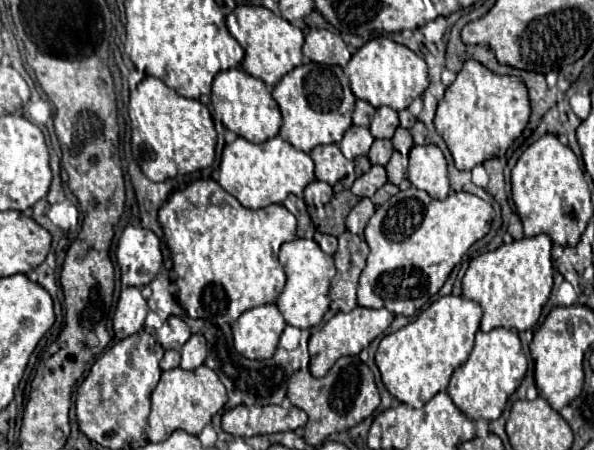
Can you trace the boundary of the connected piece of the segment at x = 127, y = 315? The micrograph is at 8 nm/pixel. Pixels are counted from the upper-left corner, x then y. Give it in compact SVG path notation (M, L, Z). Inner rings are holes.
M127 287L121 291L115 315L113 315L113 331L117 339L125 339L129 335L135 335L149 313L149 305L143 299L141 291L137 287Z

